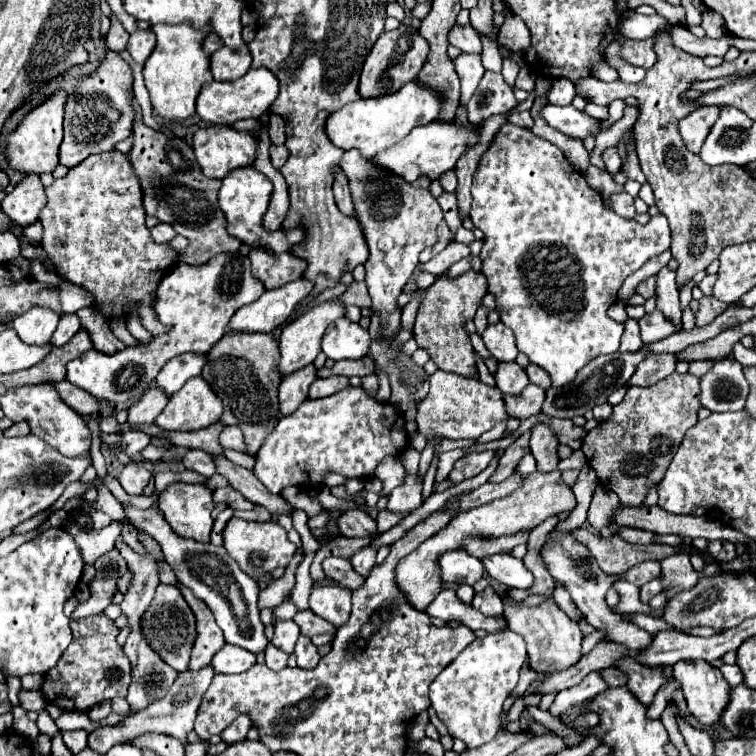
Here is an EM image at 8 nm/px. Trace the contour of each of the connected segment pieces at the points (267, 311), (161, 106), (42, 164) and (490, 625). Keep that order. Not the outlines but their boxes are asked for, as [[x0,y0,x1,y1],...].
[[228,280,312,332],[142,24,212,122],[6,92,66,174],[428,590,500,632]]

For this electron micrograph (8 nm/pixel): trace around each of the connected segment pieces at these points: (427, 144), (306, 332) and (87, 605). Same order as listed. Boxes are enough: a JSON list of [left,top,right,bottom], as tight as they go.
[[374,118,482,182],[280,298,346,376],[72,548,128,620]]

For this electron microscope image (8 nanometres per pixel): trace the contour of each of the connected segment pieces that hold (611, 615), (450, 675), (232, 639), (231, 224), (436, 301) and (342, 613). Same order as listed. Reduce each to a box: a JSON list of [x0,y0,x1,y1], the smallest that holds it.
[[542,532,652,652],[430,630,526,750],[124,504,268,654],[218,166,302,252],[412,270,486,376],[310,584,352,628]]

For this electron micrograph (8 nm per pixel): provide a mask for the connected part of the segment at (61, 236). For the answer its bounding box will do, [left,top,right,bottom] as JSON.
[38,150,178,336]

